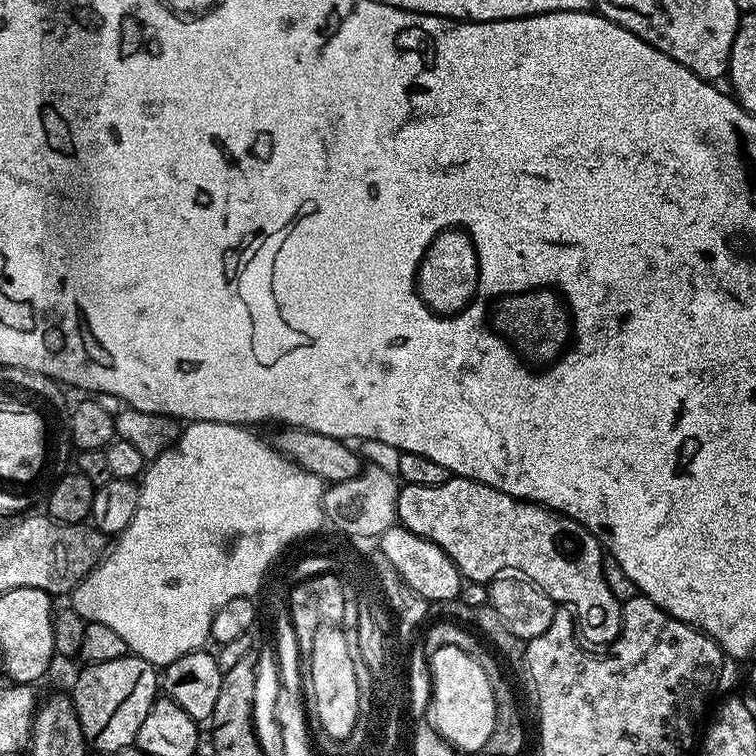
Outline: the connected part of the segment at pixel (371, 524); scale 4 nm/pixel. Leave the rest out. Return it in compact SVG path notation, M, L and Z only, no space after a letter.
M368 466L354 478L337 484L329 483L324 489L324 514L329 525L333 524L349 538L371 536L379 538L388 528L397 523L396 503L401 485L391 472L378 466Z

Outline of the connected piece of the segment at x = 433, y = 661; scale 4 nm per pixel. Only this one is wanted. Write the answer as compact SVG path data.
M444 646L430 658L431 700L428 702L427 719L436 733L465 754L480 752L490 738L496 721L494 690L490 690L490 677L478 662L465 651L454 646Z

